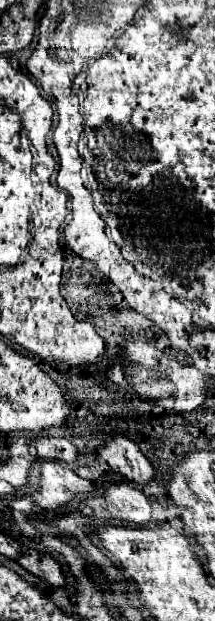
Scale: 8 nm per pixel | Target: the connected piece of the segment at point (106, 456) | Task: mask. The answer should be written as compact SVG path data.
M116 436L108 442L106 448L98 452L98 464L92 468L78 468L76 470L82 478L98 480L104 478L104 472L112 472L114 476L134 482L134 484L148 484L156 480L156 468L152 462L140 452L140 448L124 436Z

